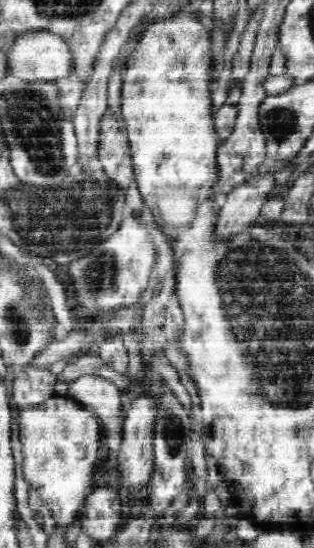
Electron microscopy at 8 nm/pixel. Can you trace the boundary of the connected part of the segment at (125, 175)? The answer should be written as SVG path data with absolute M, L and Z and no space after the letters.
M110 113L105 115L100 124L103 137L96 164L105 168L111 180L122 182L126 190L134 177L128 138L120 133L117 120Z

